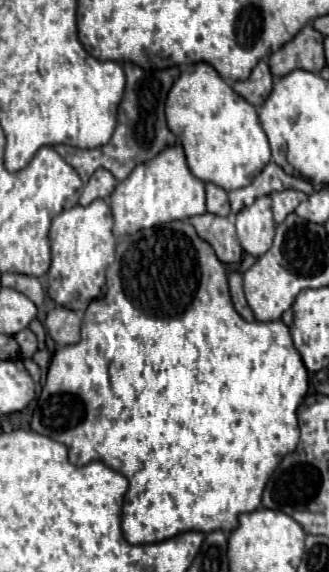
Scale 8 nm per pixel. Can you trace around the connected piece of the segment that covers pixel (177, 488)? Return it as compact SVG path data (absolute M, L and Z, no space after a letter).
M171 221L167 225L145 229L137 235L125 235L119 239L115 261L107 269L105 297L87 307L81 325L81 341L75 345L59 347L55 351L45 385L49 389L49 399L33 415L31 429L39 435L63 443L69 449L69 463L73 463L75 467L83 467L91 461L103 461L123 477L127 477L129 491L125 493L121 531L129 543L139 545L167 541L185 531L235 531L239 515L245 511L255 511L261 505L261 495L273 469L299 443L295 411L309 389L309 375L299 351L293 345L289 327L283 321L245 321L241 315L237 315L227 287L227 271L217 259L215 251L195 233L189 221Z

